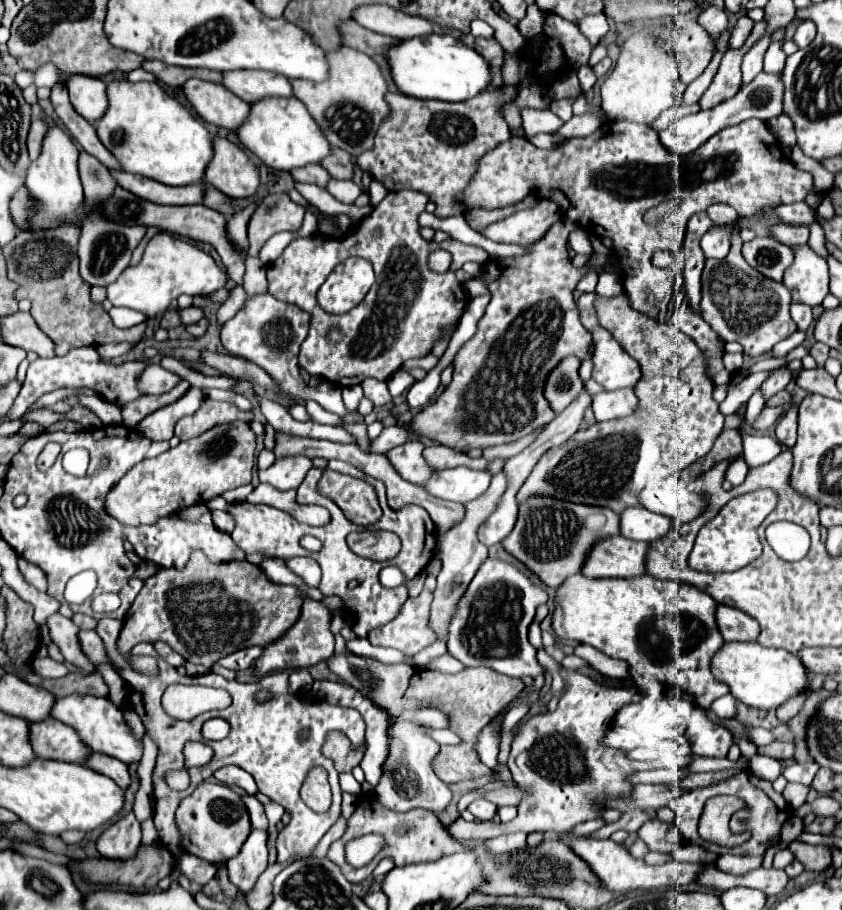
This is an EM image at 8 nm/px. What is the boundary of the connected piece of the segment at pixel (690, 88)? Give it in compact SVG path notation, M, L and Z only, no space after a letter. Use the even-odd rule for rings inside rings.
M715 51L711 63L707 65L707 69L693 81L687 85L687 91L685 91L685 97L683 97L683 103L691 105L691 103L697 103L701 99L701 95L707 91L707 87L711 85L715 73L717 73L717 67L719 67L719 61L721 61L723 53L721 51Z

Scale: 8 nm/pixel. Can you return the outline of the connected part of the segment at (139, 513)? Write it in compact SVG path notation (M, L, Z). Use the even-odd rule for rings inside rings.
M231 421L215 425L203 434L204 453L197 453L191 441L181 441L167 453L135 465L119 481L119 485L109 491L105 499L107 511L127 525L151 525L159 517L177 515L177 511L183 511L191 505L207 503L229 489L251 483L251 473L255 465L255 445L257 437L251 431L249 423Z

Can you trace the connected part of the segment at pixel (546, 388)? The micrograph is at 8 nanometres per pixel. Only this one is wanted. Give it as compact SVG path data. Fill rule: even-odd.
M569 355L547 375L543 385L543 395L555 413L561 413L583 389L579 367L581 359Z

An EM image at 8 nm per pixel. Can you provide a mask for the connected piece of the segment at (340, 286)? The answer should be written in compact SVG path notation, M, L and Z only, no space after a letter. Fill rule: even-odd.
M351 257L337 265L333 273L319 287L317 301L327 313L347 313L363 301L371 285L375 283L375 273L369 261Z

